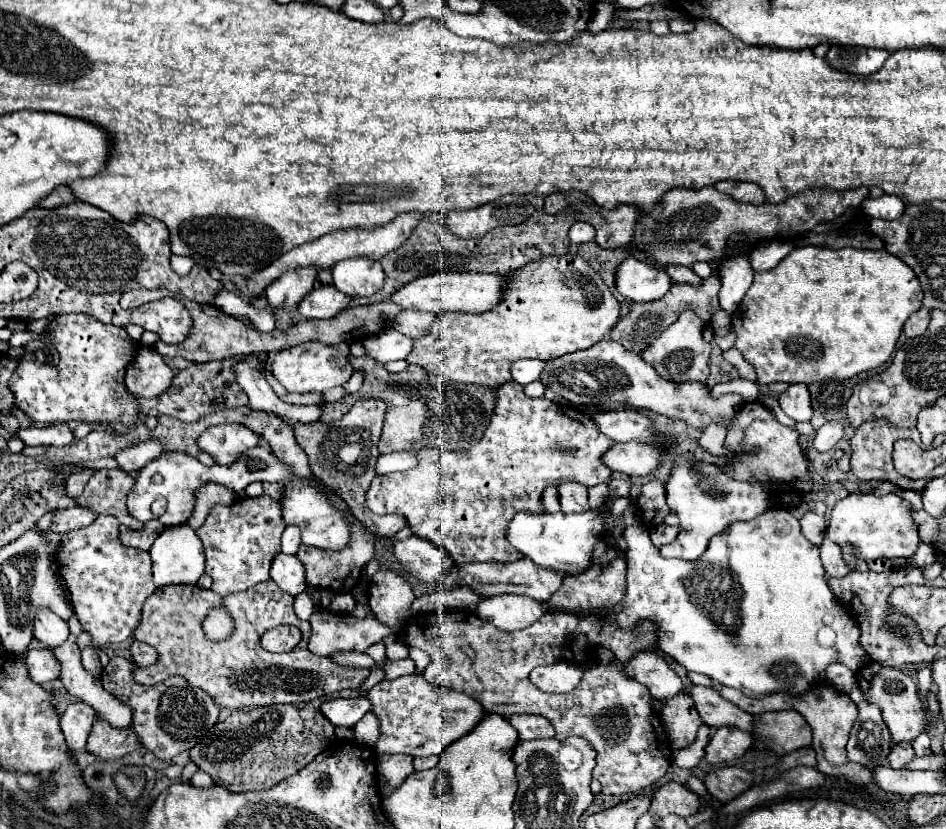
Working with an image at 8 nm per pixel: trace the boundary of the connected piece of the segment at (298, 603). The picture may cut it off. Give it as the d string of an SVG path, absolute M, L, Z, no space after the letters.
M308 593L298 595L296 601L294 601L294 609L296 609L296 615L298 615L300 619L308 621L308 619L312 617L312 613L314 613L314 603L312 603L310 595L308 595Z

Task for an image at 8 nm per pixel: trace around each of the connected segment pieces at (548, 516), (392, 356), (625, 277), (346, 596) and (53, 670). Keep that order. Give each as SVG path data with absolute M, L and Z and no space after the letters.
M518 511L508 525L506 539L508 543L512 543L512 547L530 557L536 565L552 567L564 571L566 575L576 575L588 569L592 547L596 541L604 537L608 529L612 529L612 521L614 521L612 515L604 511L586 511L574 515L564 515L562 511L558 513Z
M392 327L380 331L380 335L370 335L368 339L362 339L362 345L366 347L366 353L380 363L406 359L412 351L412 339Z
M626 257L616 273L616 289L632 301L656 301L662 299L672 287L672 279L666 271L654 269L636 257Z
M336 593L336 599L332 599L332 607L330 609L340 611L340 613L344 613L344 611L352 613L354 605L356 605L356 601L352 599L352 593Z
M30 649L24 657L28 675L34 683L44 685L60 677L60 661L50 649Z

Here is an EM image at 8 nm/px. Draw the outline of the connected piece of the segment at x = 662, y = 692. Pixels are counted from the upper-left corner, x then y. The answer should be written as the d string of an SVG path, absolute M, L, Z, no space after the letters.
M640 651L628 663L626 671L638 683L646 685L652 697L666 701L682 691L682 679L668 667L666 659L656 651Z

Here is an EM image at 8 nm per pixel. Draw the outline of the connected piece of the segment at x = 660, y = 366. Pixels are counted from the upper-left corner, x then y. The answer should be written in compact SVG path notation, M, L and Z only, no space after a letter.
M684 311L676 323L672 323L644 353L642 359L656 369L656 373L664 379L680 377L680 383L684 381L700 381L706 383L710 377L708 359L710 359L710 341L712 341L712 329L708 329L694 311Z

